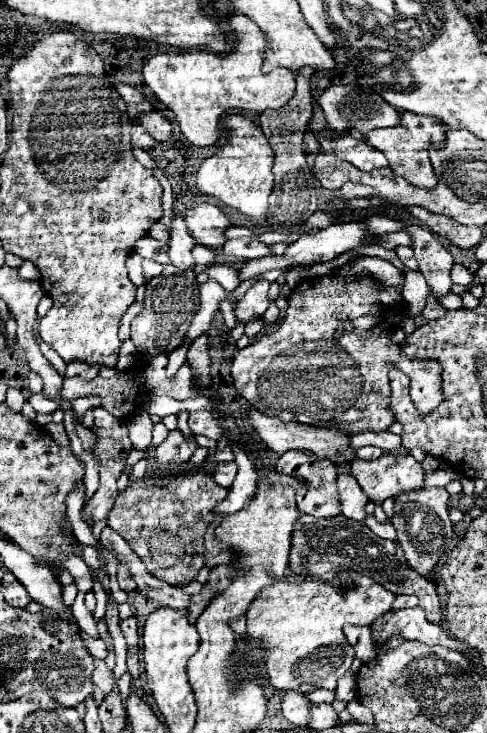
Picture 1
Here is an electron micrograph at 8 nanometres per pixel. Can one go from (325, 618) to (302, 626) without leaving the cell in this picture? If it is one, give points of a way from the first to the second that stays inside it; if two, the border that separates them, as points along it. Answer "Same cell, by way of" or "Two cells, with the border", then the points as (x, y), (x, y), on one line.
Same cell, by way of (314, 624)

